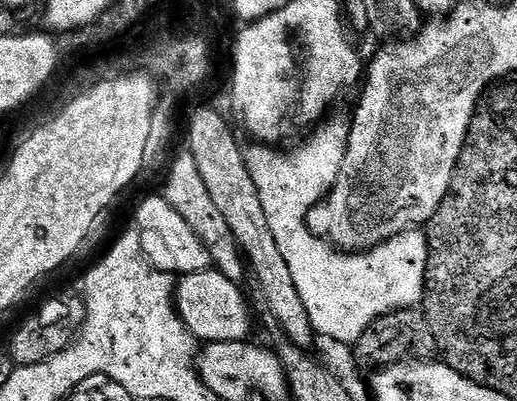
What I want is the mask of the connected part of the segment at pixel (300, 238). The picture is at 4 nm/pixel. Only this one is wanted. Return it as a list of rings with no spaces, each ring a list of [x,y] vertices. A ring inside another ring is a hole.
[[[330,119],[314,128],[308,143],[300,142],[295,145],[300,147],[287,149],[292,151],[251,145],[255,147],[248,146],[245,154],[253,185],[257,185],[261,206],[269,220],[269,230],[277,241],[277,249],[285,256],[289,273],[293,273],[301,301],[307,304],[311,326],[327,339],[354,345],[368,325],[382,315],[422,304],[423,282],[427,279],[427,237],[422,230],[412,229],[371,251],[348,254],[347,276],[343,279],[344,256],[339,248],[315,235],[307,224],[307,214],[331,192],[347,152],[348,122]]]

